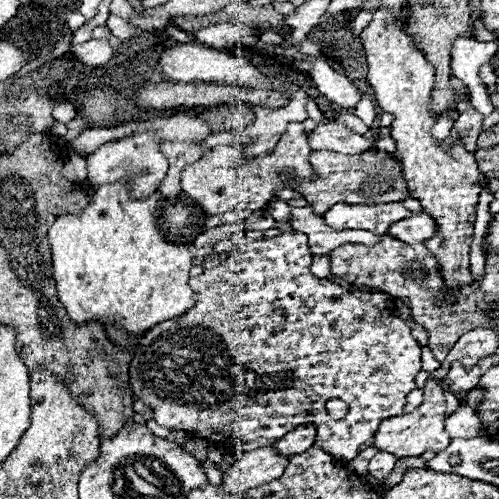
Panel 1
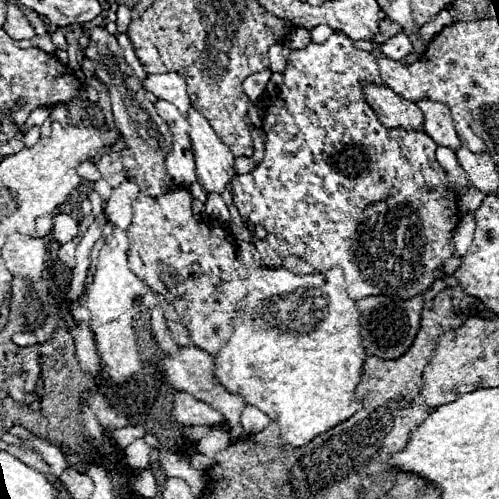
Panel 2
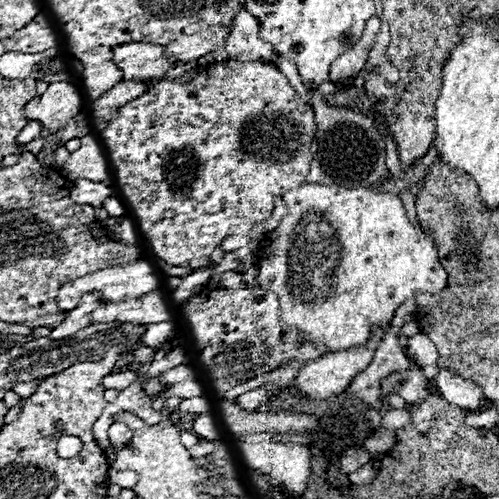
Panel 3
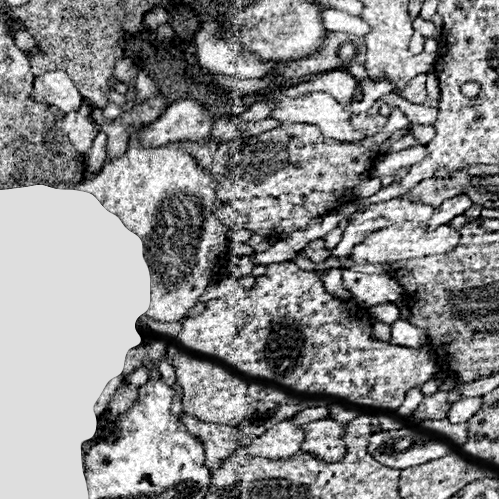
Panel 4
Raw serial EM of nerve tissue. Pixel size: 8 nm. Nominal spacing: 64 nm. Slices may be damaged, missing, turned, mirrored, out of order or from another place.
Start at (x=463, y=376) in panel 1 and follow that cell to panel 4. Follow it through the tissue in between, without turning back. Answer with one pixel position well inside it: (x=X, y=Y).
(x=497, y=295)

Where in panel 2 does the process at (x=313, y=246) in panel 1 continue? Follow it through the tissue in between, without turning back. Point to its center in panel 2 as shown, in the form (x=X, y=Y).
(x=216, y=163)

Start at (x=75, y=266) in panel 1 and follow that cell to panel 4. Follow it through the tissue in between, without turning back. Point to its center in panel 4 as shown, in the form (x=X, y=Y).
(x=145, y=232)

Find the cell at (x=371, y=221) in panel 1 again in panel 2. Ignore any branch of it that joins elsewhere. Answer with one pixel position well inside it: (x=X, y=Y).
(x=180, y=163)

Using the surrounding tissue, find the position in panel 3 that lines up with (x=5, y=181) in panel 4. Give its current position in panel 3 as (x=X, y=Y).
(x=492, y=290)

